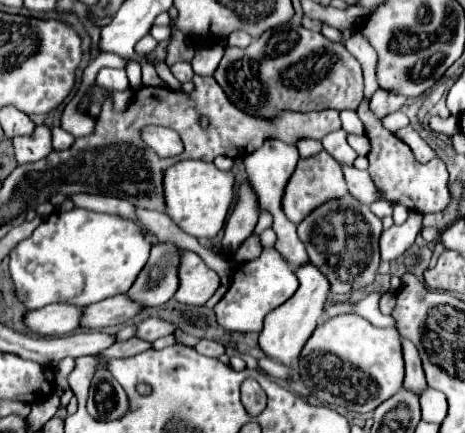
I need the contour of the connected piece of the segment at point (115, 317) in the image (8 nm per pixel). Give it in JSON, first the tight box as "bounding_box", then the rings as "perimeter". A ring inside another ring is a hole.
{"bounding_box":[79,294,141,330],"perimeter":[[[117,294],[107,300],[85,306],[83,308],[83,322],[79,324],[79,328],[95,330],[95,328],[119,326],[119,324],[127,322],[129,318],[133,318],[139,310],[141,310],[141,306],[137,302],[131,302],[125,294]]]}

